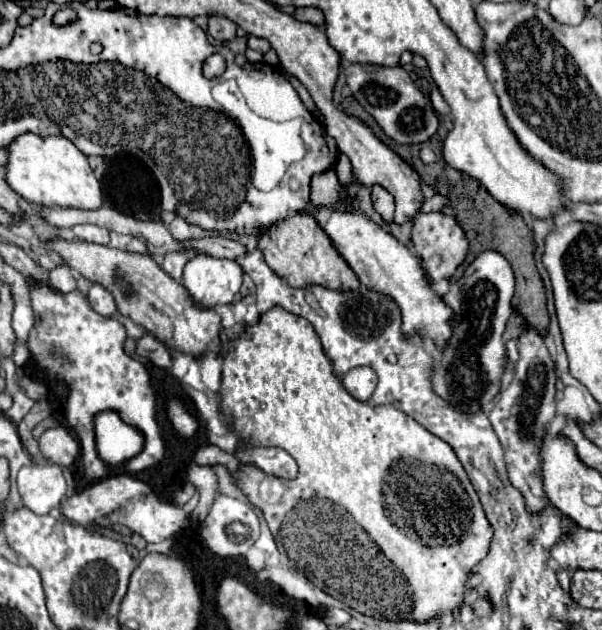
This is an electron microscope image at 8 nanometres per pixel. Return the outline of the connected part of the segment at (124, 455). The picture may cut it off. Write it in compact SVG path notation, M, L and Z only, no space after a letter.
M103 411L95 417L97 453L105 463L117 465L143 449L143 435L123 423L117 411Z

